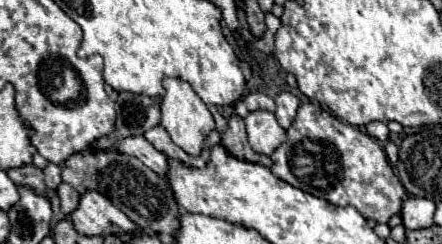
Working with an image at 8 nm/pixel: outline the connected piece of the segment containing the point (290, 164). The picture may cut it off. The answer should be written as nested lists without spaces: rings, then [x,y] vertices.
[[[312,101],[300,105],[296,121],[286,133],[286,141],[270,155],[272,173],[278,179],[338,207],[354,205],[366,219],[378,223],[388,223],[392,215],[400,213],[406,191],[394,175],[386,153],[368,133],[348,123],[344,125],[328,109]]]

